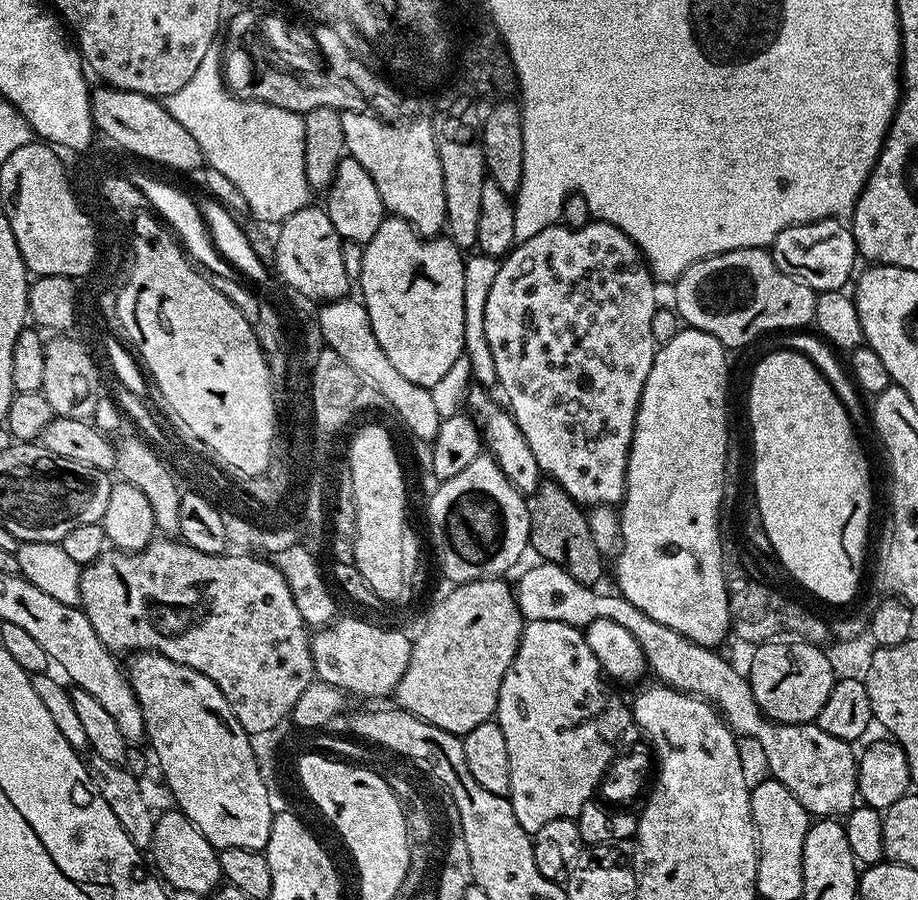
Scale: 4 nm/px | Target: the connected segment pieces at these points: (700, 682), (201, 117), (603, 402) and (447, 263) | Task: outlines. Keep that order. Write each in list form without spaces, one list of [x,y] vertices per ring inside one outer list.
[[[536,562],[533,568],[528,568],[520,576],[520,581],[515,581],[514,591],[516,594],[516,605],[520,607],[520,613],[524,615],[525,621],[531,622],[534,620],[541,620],[542,622],[562,622],[566,626],[574,626],[581,630],[587,628],[590,622],[598,622],[598,618],[610,618],[610,622],[618,622],[618,626],[623,628],[634,638],[634,642],[638,642],[638,646],[642,650],[644,655],[644,663],[652,672],[657,676],[661,685],[676,688],[679,692],[688,692],[691,696],[698,696],[702,700],[708,701],[721,716],[724,717],[724,721],[728,723],[728,727],[736,733],[737,737],[744,738],[749,736],[750,739],[756,740],[756,744],[760,747],[760,752],[764,755],[764,760],[768,763],[771,779],[782,782],[782,786],[786,786],[786,790],[790,790],[790,794],[794,794],[794,798],[798,798],[798,802],[802,802],[802,806],[807,810],[813,817],[816,818],[844,818],[847,817],[848,813],[853,808],[857,807],[858,804],[858,793],[857,793],[857,753],[852,753],[853,745],[849,741],[843,740],[842,738],[834,738],[834,734],[826,734],[826,730],[822,730],[816,725],[816,723],[810,724],[779,724],[777,720],[770,720],[765,716],[764,712],[758,706],[758,702],[754,702],[754,694],[750,690],[750,682],[748,681],[747,675],[743,671],[740,672],[727,660],[724,656],[719,656],[719,651],[716,648],[707,648],[701,644],[694,643],[690,638],[686,638],[682,634],[678,634],[678,630],[670,630],[670,626],[662,626],[662,622],[654,622],[654,618],[646,618],[646,614],[642,614],[642,610],[638,610],[638,606],[634,606],[634,602],[626,602],[626,598],[619,594],[613,594],[613,596],[607,596],[604,592],[596,592],[595,587],[578,582],[578,578],[570,578],[570,574],[565,570],[563,564],[549,564],[547,562]]]
[[[210,51],[206,58],[202,58],[198,70],[194,70],[194,78],[190,78],[182,90],[174,90],[174,94],[166,97],[166,107],[168,113],[182,122],[182,127],[194,137],[194,142],[198,142],[207,167],[222,174],[239,190],[247,211],[252,211],[258,219],[276,226],[290,214],[309,207],[310,187],[304,169],[303,115],[260,100],[242,100],[231,95],[224,84],[219,51]]]
[[[589,219],[588,223],[582,225],[581,228],[570,228],[563,222],[551,224],[546,230],[538,230],[538,234],[534,234],[534,238],[529,240],[521,240],[513,247],[507,256],[499,261],[500,269],[498,274],[494,274],[487,281],[488,293],[484,296],[484,340],[488,343],[488,352],[492,355],[492,368],[496,371],[496,380],[500,383],[500,388],[504,391],[504,396],[508,399],[506,403],[507,411],[511,412],[512,417],[516,420],[518,430],[522,430],[522,434],[526,438],[526,442],[530,442],[530,450],[534,450],[534,458],[538,462],[541,473],[547,479],[553,480],[558,486],[562,486],[562,490],[566,490],[566,494],[570,494],[570,498],[574,498],[577,504],[581,506],[616,506],[624,499],[624,483],[626,482],[626,470],[628,469],[628,451],[632,445],[632,435],[634,434],[634,426],[636,425],[636,415],[638,414],[638,406],[642,398],[642,390],[646,386],[646,378],[650,374],[650,366],[654,366],[654,358],[656,357],[657,343],[654,334],[650,334],[650,322],[654,318],[658,307],[656,301],[656,288],[654,277],[644,259],[640,255],[640,249],[636,247],[631,238],[618,226],[607,224],[605,220]]]
[[[394,215],[385,218],[382,226],[378,226],[378,230],[374,233],[374,238],[370,238],[368,243],[364,245],[358,287],[360,287],[361,294],[359,293],[359,295],[362,297],[364,309],[370,314],[370,326],[374,330],[374,338],[378,338],[378,346],[382,346],[382,350],[386,350],[386,358],[390,358],[390,363],[408,381],[429,390],[446,375],[446,370],[450,370],[450,366],[454,366],[454,362],[458,362],[458,358],[465,355],[466,352],[466,349],[464,349],[464,283],[466,283],[464,262],[465,257],[462,255],[461,249],[457,248],[452,240],[447,238],[425,238],[420,233],[415,232],[407,222]]]

